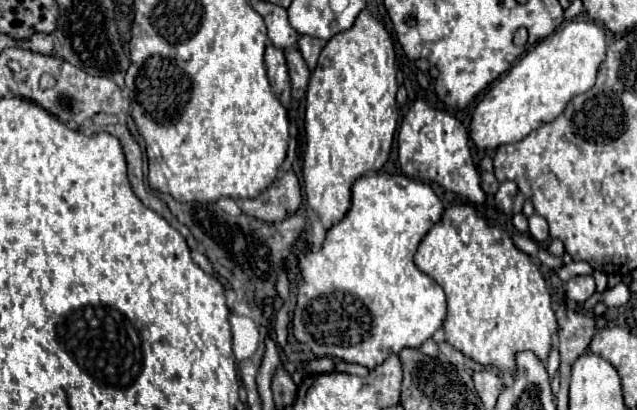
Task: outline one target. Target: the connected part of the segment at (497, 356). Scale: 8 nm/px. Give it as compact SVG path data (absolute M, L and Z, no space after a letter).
M453 203L445 207L441 221L421 239L415 253L415 265L433 277L447 295L447 315L443 321L445 339L481 365L509 369L515 373L515 351L533 351L541 361L547 359L551 337L557 333L557 319L551 309L551 295L539 267L531 257L517 249L511 235L497 223L483 217L475 205Z

